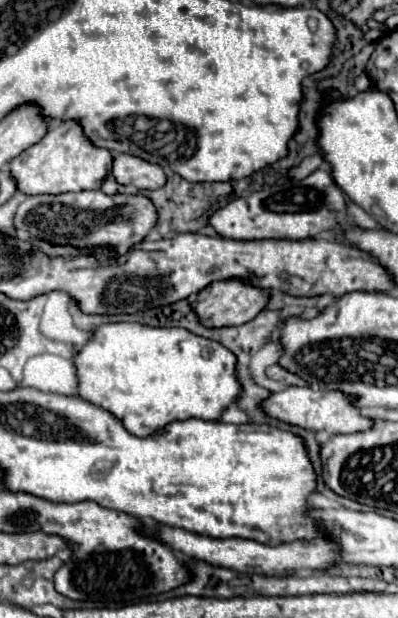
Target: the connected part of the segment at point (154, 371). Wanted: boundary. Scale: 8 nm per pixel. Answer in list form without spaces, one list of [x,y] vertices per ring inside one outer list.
[[[141,323],[99,325],[93,331],[91,341],[87,341],[75,355],[79,397],[109,411],[135,437],[151,435],[157,427],[165,427],[165,423],[177,419],[197,417],[217,421],[223,409],[235,401],[237,391],[241,391],[235,377],[235,363],[235,355],[217,341],[193,335],[179,327],[149,327]]]

